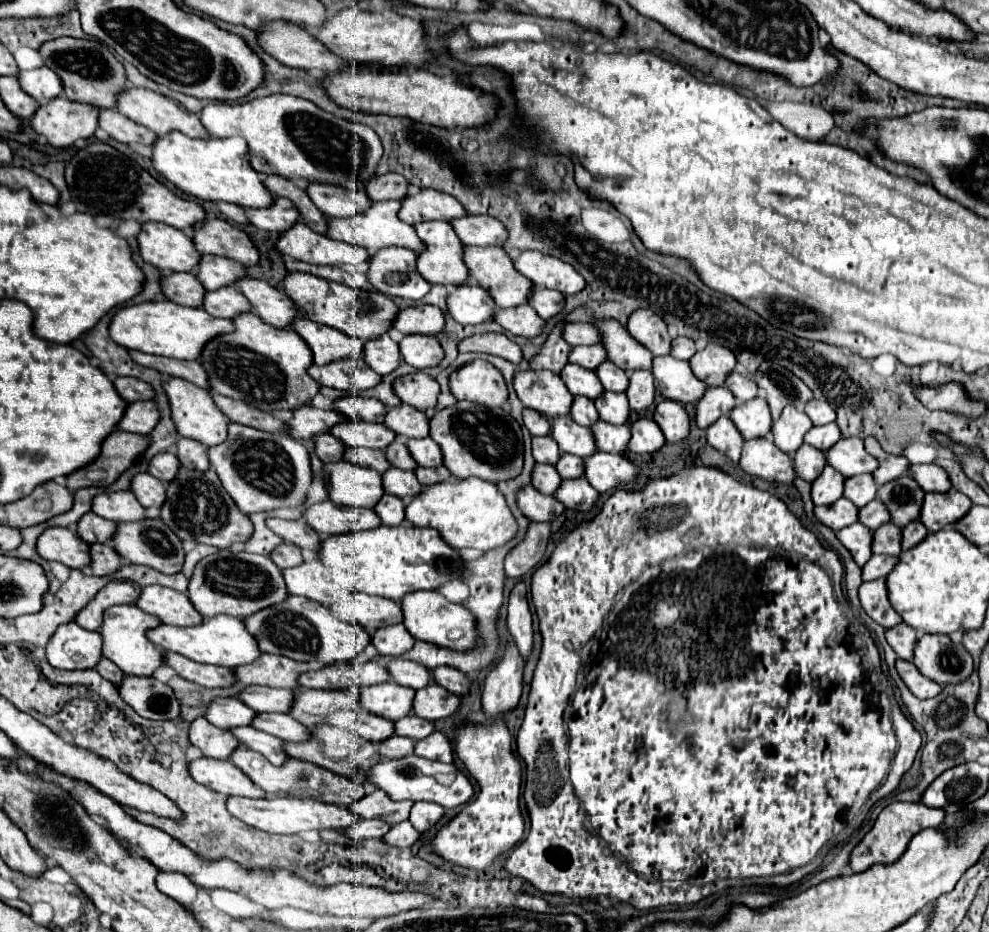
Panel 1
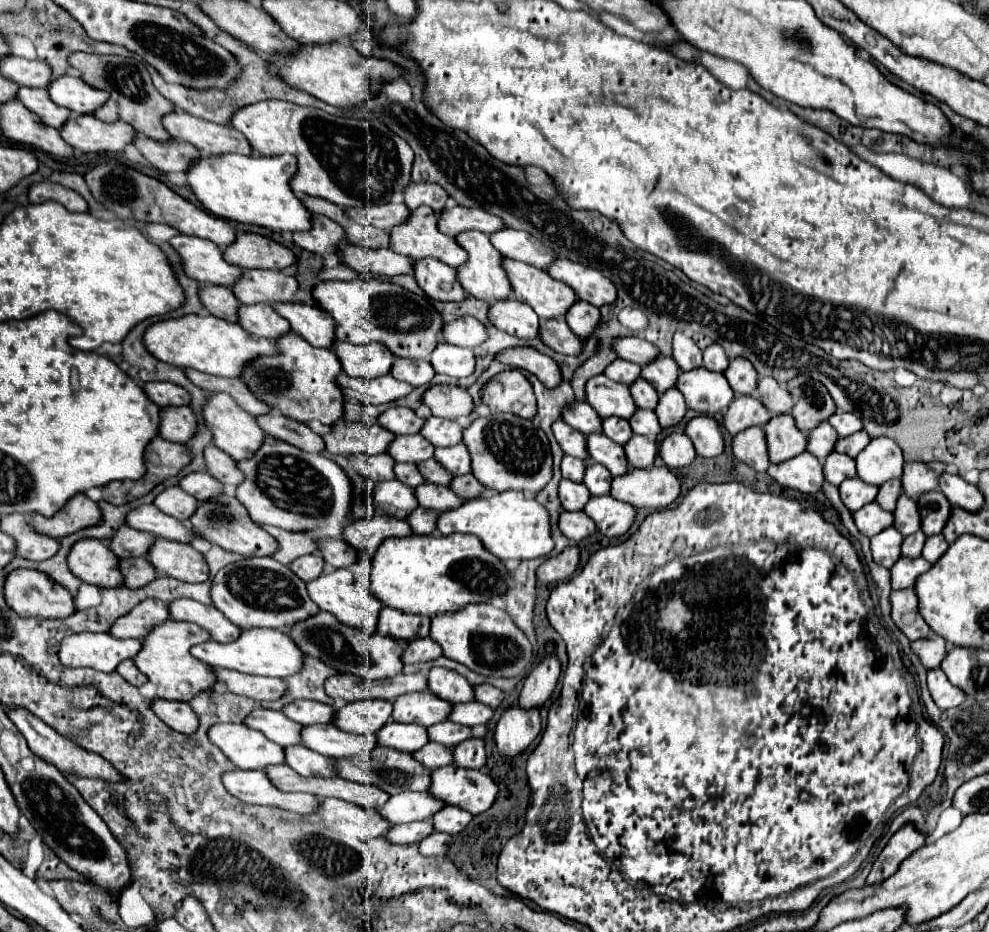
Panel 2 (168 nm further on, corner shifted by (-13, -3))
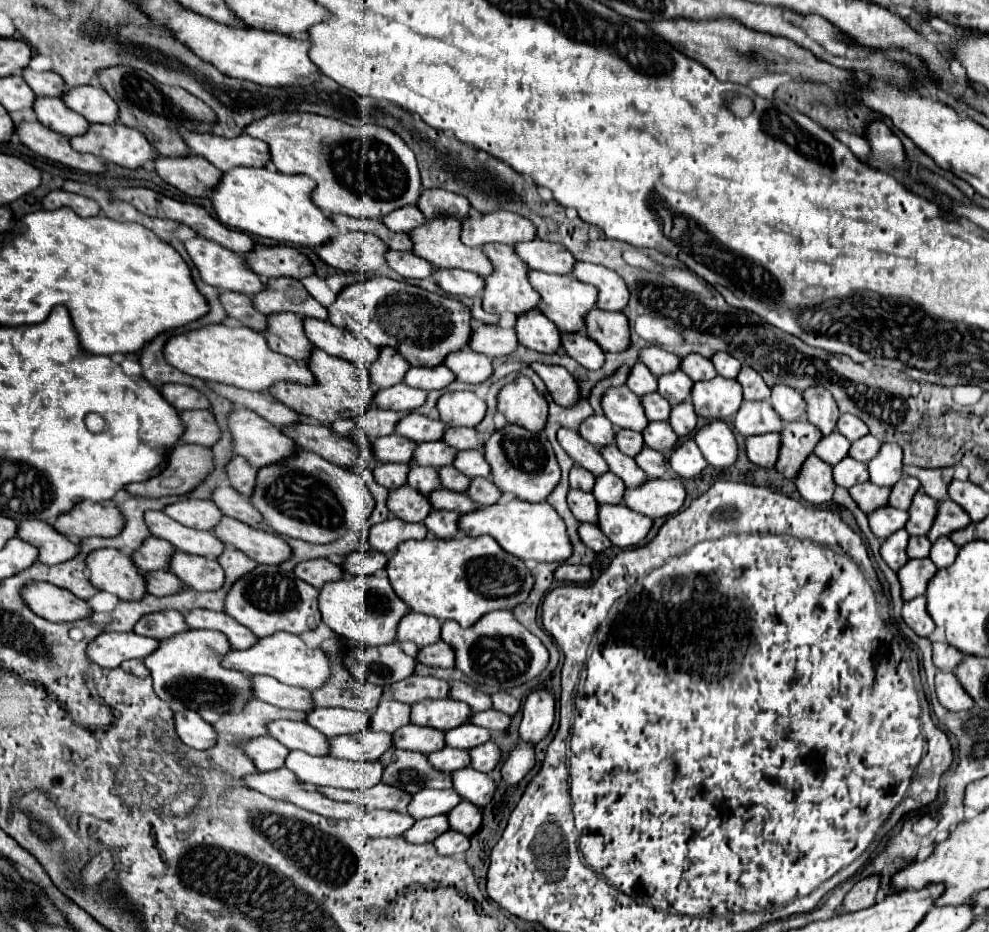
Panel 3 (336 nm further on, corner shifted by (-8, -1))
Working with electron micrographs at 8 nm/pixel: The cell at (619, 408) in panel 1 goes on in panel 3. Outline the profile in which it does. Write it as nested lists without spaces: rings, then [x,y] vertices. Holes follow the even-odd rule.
[[[649,423],[647,431],[643,431],[643,437],[647,439],[647,447],[655,451],[671,451],[679,443],[679,435],[669,423]]]

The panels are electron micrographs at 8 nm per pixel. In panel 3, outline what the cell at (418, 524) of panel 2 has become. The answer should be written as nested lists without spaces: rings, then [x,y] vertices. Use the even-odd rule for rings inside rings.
[[[431,511],[431,515],[425,519],[425,525],[431,535],[439,539],[453,539],[459,531],[457,527],[459,517],[461,517],[459,513],[451,513],[451,511]]]

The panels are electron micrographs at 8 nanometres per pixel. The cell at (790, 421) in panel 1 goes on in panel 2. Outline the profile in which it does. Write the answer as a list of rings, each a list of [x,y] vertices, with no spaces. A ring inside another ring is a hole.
[[[828,421],[818,423],[814,429],[808,431],[808,445],[806,451],[812,453],[814,457],[818,457],[820,461],[824,461],[824,457],[828,453],[832,453],[832,445],[836,443],[836,433],[834,429],[828,425]]]

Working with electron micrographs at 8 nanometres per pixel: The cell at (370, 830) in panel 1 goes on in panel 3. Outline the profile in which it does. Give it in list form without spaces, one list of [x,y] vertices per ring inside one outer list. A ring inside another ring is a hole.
[[[435,815],[435,817],[419,819],[403,837],[409,843],[429,843],[429,841],[435,841],[445,831],[449,831],[447,815]]]

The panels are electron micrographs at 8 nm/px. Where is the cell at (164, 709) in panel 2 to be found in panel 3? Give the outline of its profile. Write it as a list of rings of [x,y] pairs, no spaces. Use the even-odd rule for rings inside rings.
[[[197,711],[175,713],[175,729],[179,739],[193,749],[211,749],[217,743],[215,729]]]

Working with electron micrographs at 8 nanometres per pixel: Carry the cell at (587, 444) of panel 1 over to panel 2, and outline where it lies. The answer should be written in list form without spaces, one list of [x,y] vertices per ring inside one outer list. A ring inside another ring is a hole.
[[[590,433],[586,435],[586,449],[588,449],[588,457],[594,463],[604,465],[614,477],[626,473],[628,463],[624,457],[624,449],[616,441],[604,437],[602,433]]]

